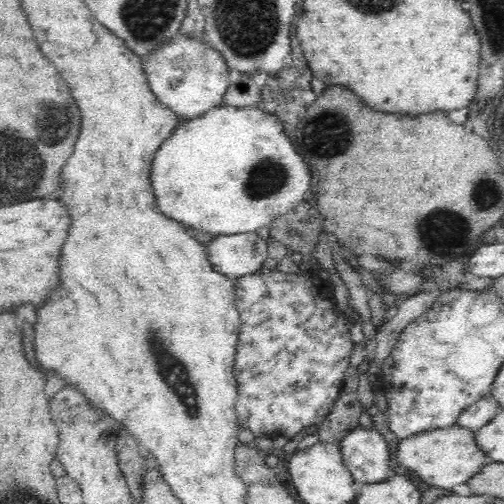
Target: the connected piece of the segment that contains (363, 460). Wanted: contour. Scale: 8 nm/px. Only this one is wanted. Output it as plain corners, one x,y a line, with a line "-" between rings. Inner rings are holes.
356,428
340,440
339,445
354,482
371,485
388,478
390,450
382,434
371,428

